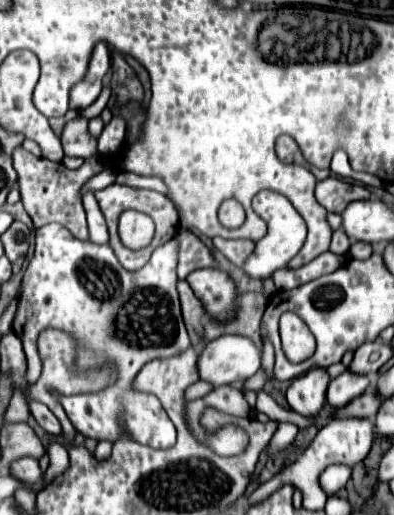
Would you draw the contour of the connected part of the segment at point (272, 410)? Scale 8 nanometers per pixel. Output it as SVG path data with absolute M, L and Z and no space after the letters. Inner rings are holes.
M259 391L257 393L257 409L259 411L263 411L269 419L273 419L273 421L291 421L291 423L295 423L299 429L305 429L305 427L309 427L311 423L313 423L313 419L311 417L301 417L299 413L295 413L295 411L285 411L285 409L281 409L265 391Z

